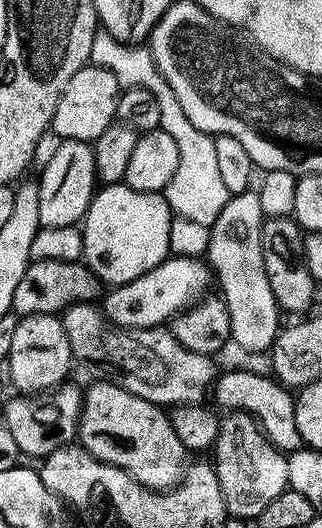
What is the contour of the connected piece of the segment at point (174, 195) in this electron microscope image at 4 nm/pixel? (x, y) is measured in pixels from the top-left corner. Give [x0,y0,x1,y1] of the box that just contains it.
[90,30,229,228]

